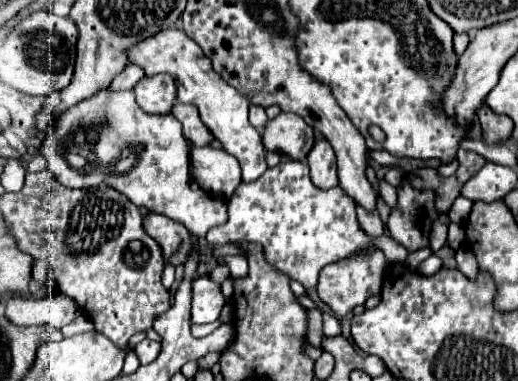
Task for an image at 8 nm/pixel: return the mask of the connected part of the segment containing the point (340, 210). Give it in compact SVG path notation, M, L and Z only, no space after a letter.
M286 160L276 164L274 168L268 168L258 180L254 182L242 182L238 190L232 194L228 202L228 222L226 226L216 226L206 234L208 244L230 244L230 242L256 242L264 250L266 262L288 274L290 278L298 280L304 288L312 288L318 284L318 274L324 266L362 254L366 250L382 250L386 260L392 262L404 262L408 256L408 250L400 246L390 235L383 234L381 237L368 236L359 226L356 213L356 204L339 186L330 190L318 190L308 174L308 166L298 160Z

